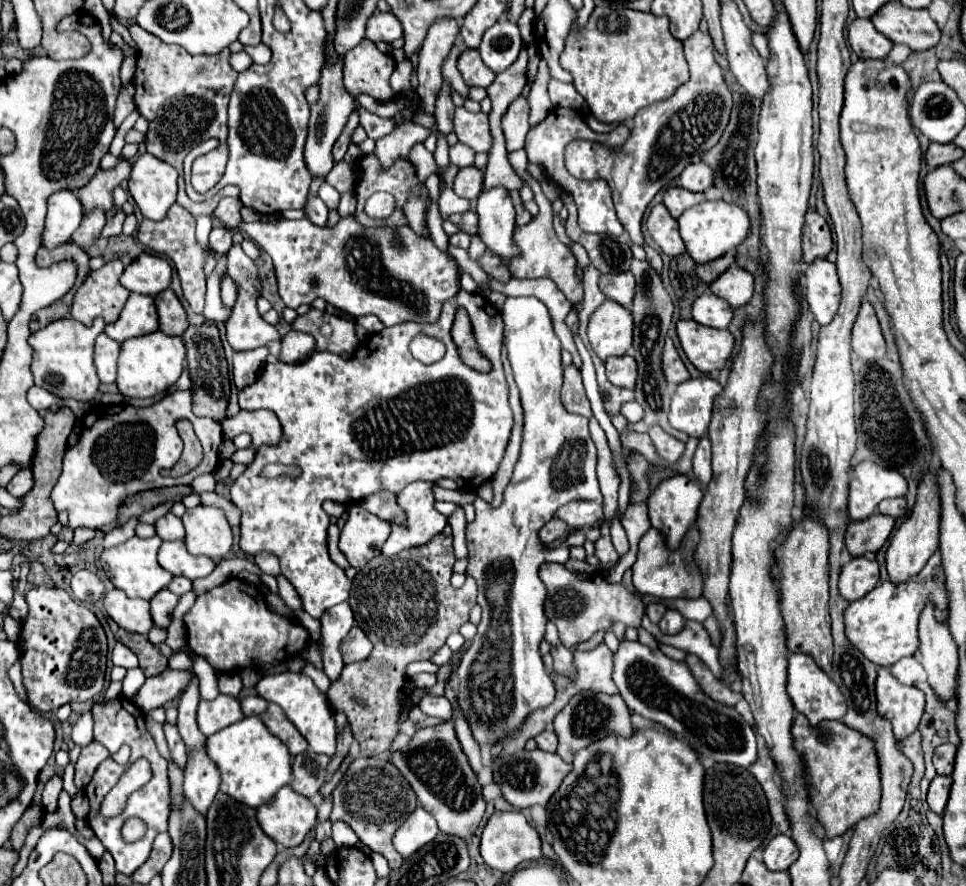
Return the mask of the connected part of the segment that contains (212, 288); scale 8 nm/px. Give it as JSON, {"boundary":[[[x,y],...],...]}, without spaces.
{"boundary":[[[219,255],[217,257],[217,267],[211,273],[211,277],[207,279],[207,303],[205,303],[205,319],[213,323],[224,322],[231,316],[233,307],[225,307],[221,297],[219,297],[219,283],[221,283],[221,275],[227,269],[227,255]]]}

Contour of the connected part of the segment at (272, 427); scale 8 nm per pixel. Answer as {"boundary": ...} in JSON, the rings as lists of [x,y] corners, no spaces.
{"boundary":[[[267,409],[257,411],[239,411],[235,417],[223,419],[225,437],[233,439],[239,433],[249,433],[253,437],[253,447],[259,449],[265,443],[277,443],[281,439],[281,423],[277,415]]]}

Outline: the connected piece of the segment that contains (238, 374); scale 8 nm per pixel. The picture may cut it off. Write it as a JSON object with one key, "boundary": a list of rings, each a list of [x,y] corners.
{"boundary":[[[259,347],[253,351],[243,351],[233,355],[233,381],[239,391],[251,385],[261,375],[267,353],[269,353],[267,347]]]}

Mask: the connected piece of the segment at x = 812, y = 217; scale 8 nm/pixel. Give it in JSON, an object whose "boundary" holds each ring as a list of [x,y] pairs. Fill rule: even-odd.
{"boundary":[[[807,211],[803,233],[801,233],[803,263],[813,263],[813,259],[817,257],[827,257],[831,245],[833,239],[827,221],[817,211]]]}

